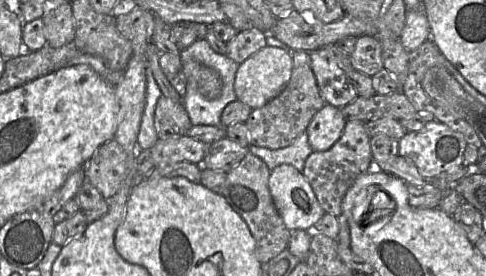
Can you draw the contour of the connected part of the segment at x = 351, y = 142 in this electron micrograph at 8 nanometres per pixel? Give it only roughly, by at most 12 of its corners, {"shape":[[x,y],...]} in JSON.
{"shape":[[348,120],[327,151],[302,174],[326,213],[373,161],[366,123]]}

